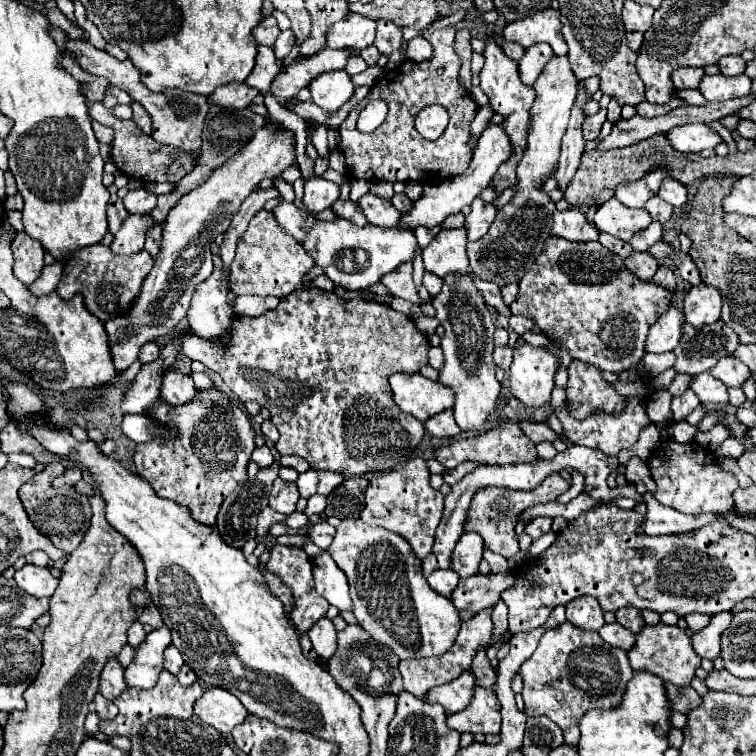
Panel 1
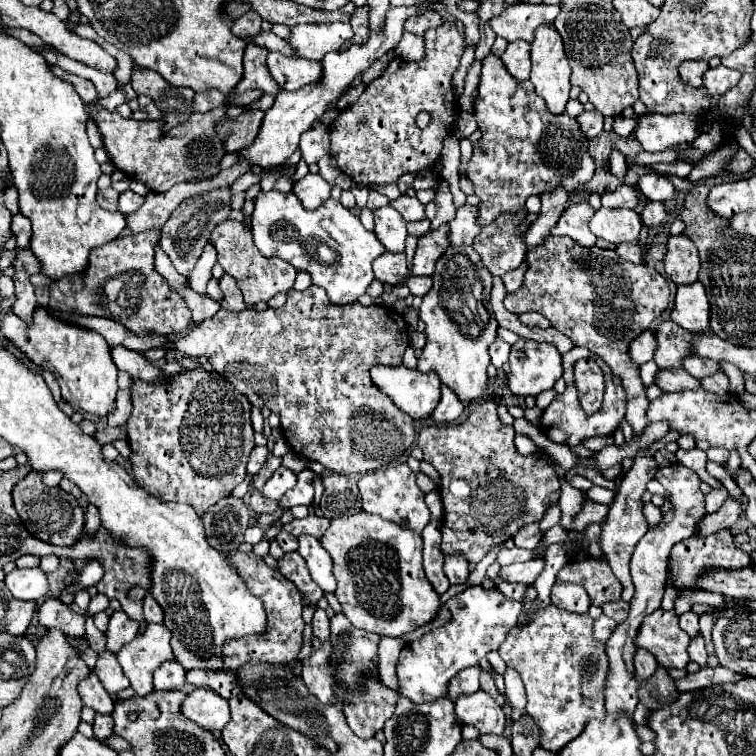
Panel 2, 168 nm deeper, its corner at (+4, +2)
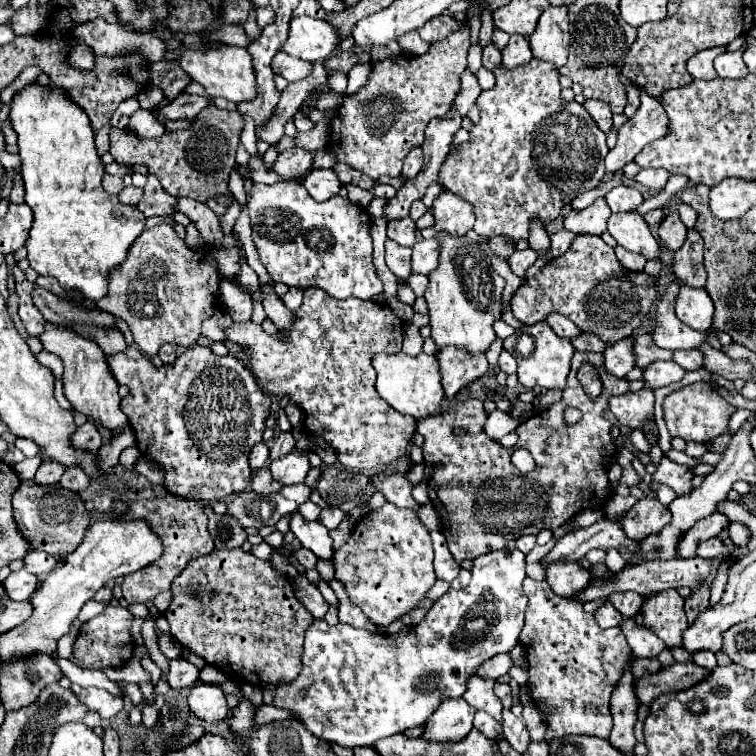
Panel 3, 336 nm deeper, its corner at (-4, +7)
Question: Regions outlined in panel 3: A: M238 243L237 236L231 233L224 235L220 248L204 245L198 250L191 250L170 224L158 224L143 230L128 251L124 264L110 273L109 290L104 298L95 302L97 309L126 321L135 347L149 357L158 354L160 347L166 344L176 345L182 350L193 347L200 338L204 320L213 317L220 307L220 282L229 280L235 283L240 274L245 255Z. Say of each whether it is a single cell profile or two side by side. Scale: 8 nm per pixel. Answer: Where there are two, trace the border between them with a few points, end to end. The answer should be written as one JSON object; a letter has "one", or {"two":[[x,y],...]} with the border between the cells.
{"A":"one"}

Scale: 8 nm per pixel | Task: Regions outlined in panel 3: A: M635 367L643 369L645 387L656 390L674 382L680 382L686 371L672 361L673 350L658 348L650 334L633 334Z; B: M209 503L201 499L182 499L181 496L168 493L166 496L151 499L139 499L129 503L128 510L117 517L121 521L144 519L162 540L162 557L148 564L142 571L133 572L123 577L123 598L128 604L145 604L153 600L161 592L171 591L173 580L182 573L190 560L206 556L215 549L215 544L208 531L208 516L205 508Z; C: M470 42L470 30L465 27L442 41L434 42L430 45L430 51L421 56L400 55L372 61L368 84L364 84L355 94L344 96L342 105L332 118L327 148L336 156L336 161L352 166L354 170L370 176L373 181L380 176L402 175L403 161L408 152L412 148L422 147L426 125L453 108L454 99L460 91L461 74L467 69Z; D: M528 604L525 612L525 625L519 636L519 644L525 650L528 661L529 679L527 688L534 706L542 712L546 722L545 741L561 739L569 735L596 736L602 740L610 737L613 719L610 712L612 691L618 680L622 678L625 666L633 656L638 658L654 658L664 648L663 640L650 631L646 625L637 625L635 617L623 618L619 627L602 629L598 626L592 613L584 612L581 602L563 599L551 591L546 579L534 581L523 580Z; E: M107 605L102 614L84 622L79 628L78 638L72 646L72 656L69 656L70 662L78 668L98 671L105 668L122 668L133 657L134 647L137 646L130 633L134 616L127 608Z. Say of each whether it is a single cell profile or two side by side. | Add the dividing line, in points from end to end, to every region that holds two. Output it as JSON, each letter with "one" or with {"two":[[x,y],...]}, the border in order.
{"A":{"two":[[671,360],[654,360],[643,369]]},"B":"one","C":"one","D":{"two":[[619,627],[621,634],[629,645],[630,651],[634,655]]},"E":"one"}

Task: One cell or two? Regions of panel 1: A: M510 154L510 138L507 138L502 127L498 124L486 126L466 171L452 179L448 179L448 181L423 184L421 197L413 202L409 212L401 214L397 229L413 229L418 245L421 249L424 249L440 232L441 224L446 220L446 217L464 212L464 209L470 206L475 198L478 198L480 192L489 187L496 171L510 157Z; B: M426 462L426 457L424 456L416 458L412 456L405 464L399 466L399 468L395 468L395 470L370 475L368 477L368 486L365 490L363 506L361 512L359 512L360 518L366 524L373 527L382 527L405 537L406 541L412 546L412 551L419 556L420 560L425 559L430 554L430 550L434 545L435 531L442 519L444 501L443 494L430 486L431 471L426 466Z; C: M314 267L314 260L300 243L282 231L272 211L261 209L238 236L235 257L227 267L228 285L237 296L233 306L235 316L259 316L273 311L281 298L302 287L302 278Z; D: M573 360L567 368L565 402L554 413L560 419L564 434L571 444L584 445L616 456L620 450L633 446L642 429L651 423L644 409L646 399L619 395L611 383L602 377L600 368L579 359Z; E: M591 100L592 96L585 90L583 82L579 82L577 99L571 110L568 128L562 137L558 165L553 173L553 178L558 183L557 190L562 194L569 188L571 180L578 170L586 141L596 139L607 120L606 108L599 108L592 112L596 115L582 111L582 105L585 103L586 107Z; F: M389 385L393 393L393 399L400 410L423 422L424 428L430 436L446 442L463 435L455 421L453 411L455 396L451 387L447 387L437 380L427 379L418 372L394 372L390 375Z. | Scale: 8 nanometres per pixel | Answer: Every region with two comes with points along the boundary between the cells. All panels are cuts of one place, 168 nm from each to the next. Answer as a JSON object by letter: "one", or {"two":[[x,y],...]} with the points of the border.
{"A":{"two":[[440,225],[436,224],[429,227],[420,224],[413,229]]},"B":"one","C":{"two":[[237,296],[240,294],[253,294],[260,296],[272,295],[280,298]]},"D":{"two":[[627,398],[625,408],[618,414],[595,412],[582,419],[572,415],[565,402]]},"E":{"two":[[588,114],[581,126],[582,137],[585,141]]},"F":{"two":[[452,409],[446,408],[423,422]]}}

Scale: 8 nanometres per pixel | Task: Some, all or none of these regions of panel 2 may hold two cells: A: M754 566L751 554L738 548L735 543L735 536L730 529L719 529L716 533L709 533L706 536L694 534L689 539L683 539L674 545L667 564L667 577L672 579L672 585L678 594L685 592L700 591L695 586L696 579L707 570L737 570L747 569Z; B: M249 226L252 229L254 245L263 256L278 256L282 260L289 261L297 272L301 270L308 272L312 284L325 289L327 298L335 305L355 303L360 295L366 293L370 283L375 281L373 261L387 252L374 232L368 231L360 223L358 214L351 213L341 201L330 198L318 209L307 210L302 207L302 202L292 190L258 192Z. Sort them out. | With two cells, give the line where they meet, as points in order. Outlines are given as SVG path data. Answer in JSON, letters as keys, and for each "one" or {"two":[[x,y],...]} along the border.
{"A":"one","B":"one"}

